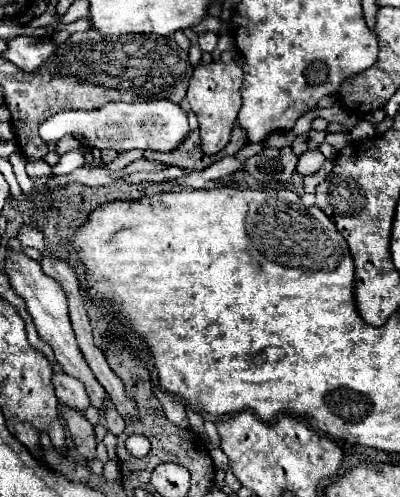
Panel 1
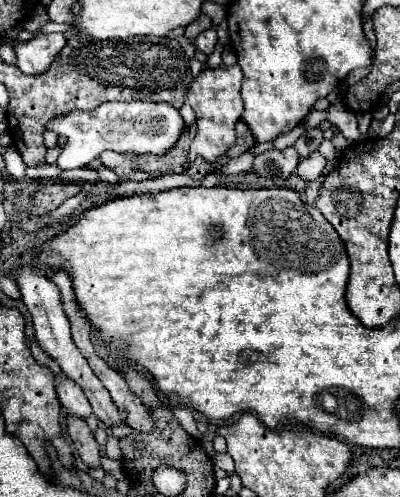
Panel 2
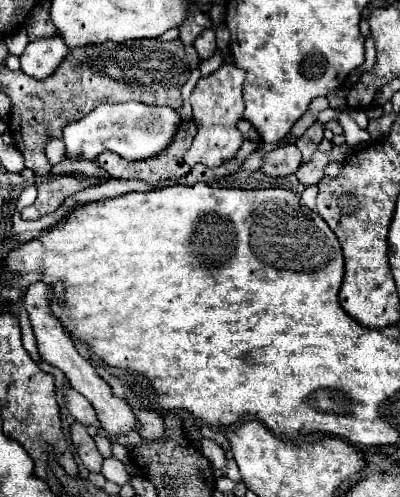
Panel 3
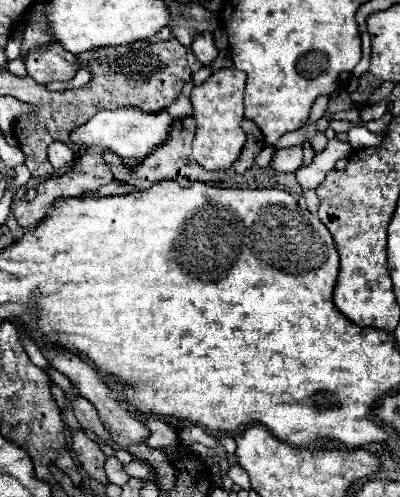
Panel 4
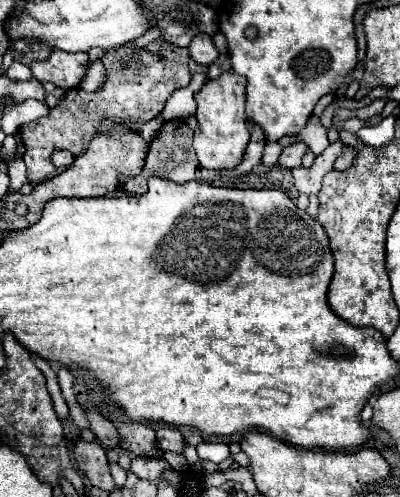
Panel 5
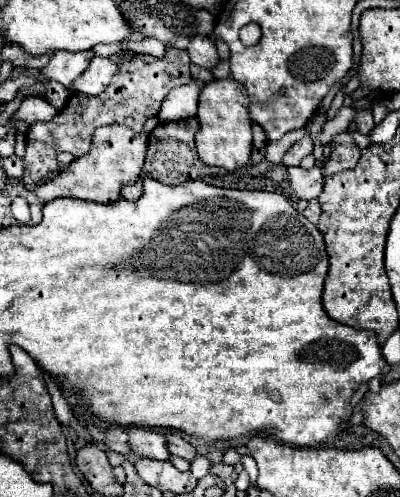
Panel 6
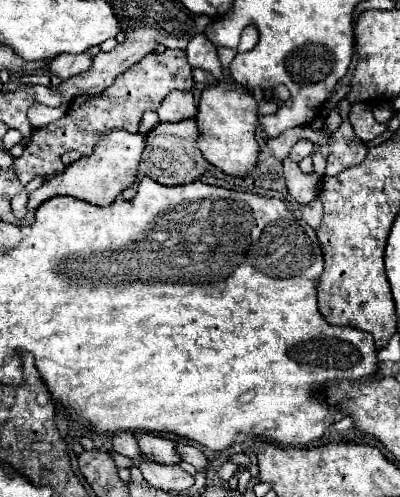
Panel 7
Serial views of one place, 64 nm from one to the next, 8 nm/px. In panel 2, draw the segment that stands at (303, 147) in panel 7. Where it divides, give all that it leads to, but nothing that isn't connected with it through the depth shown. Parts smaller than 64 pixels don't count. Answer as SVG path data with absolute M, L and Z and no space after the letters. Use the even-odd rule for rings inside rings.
M284 148L284 150L268 150L254 160L254 172L264 176L264 178L288 178L290 174L296 172L296 166L300 162L300 156L294 148Z

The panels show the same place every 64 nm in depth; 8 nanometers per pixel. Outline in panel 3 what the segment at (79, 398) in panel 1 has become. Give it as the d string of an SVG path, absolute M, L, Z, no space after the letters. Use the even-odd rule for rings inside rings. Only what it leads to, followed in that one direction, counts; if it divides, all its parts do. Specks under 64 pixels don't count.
M64 388L64 402L66 402L68 412L70 412L70 414L80 422L80 424L100 428L92 404L90 404L84 396L80 396L74 388Z

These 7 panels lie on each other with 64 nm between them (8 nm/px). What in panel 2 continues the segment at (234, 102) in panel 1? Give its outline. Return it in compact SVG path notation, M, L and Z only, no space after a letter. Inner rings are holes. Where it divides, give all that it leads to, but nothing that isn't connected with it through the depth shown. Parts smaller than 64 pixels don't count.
M238 64L232 66L220 66L220 68L204 68L198 78L192 82L190 86L190 94L188 94L188 102L196 112L196 138L190 146L190 160L196 160L198 156L202 156L206 162L214 164L222 154L226 154L234 144L236 144L236 122L242 116L242 108L244 102L240 98L240 86L242 86L242 70Z

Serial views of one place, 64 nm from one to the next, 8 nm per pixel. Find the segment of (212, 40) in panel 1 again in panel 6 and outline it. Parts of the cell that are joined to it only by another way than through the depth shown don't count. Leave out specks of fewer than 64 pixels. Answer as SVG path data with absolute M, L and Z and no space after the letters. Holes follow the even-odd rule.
M196 36L196 38L192 38L186 50L190 54L190 62L196 64L196 66L214 70L216 64L220 62L220 58L216 54L216 44L208 36Z

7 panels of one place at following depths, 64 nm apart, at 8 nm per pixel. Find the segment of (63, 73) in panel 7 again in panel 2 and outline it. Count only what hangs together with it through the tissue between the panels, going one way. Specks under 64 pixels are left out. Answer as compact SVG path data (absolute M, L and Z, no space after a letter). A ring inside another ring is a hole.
M38 34L26 44L16 44L14 50L18 56L18 68L24 74L46 72L46 68L60 54L64 44L64 34Z

